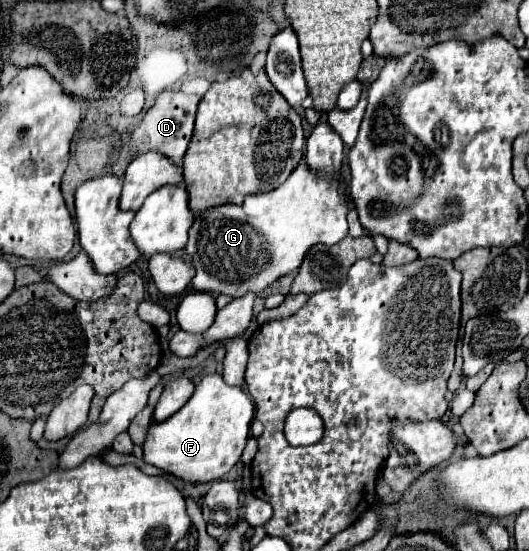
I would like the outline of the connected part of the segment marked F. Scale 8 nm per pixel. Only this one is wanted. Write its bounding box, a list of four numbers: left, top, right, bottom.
[144,374,254,484]

